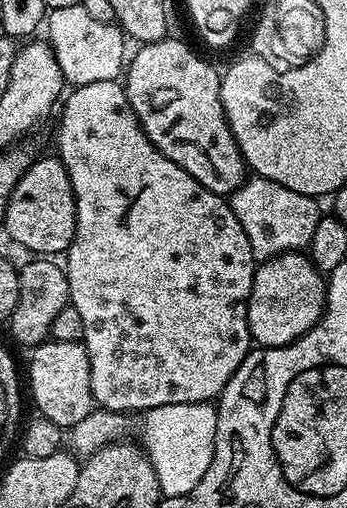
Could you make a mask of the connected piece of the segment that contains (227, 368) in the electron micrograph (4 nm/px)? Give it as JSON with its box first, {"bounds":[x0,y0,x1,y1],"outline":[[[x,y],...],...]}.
{"bounds":[56,80,256,415],"outline":[[[117,80],[88,83],[71,88],[69,93],[65,98],[66,106],[65,101],[61,106],[62,118],[58,121],[56,149],[56,155],[68,171],[68,179],[72,183],[76,199],[76,231],[69,249],[64,254],[64,268],[70,288],[70,304],[76,307],[76,311],[80,311],[80,319],[84,319],[82,341],[88,351],[88,363],[92,371],[94,404],[114,413],[141,415],[147,409],[164,407],[168,403],[213,402],[222,396],[228,379],[232,379],[232,375],[252,348],[246,318],[246,302],[250,300],[256,268],[252,243],[248,243],[248,235],[244,235],[240,219],[236,219],[229,200],[223,194],[208,191],[208,187],[196,183],[196,179],[192,179],[192,175],[188,175],[184,167],[172,163],[172,159],[165,157],[151,143],[128,103],[125,84]]]}

